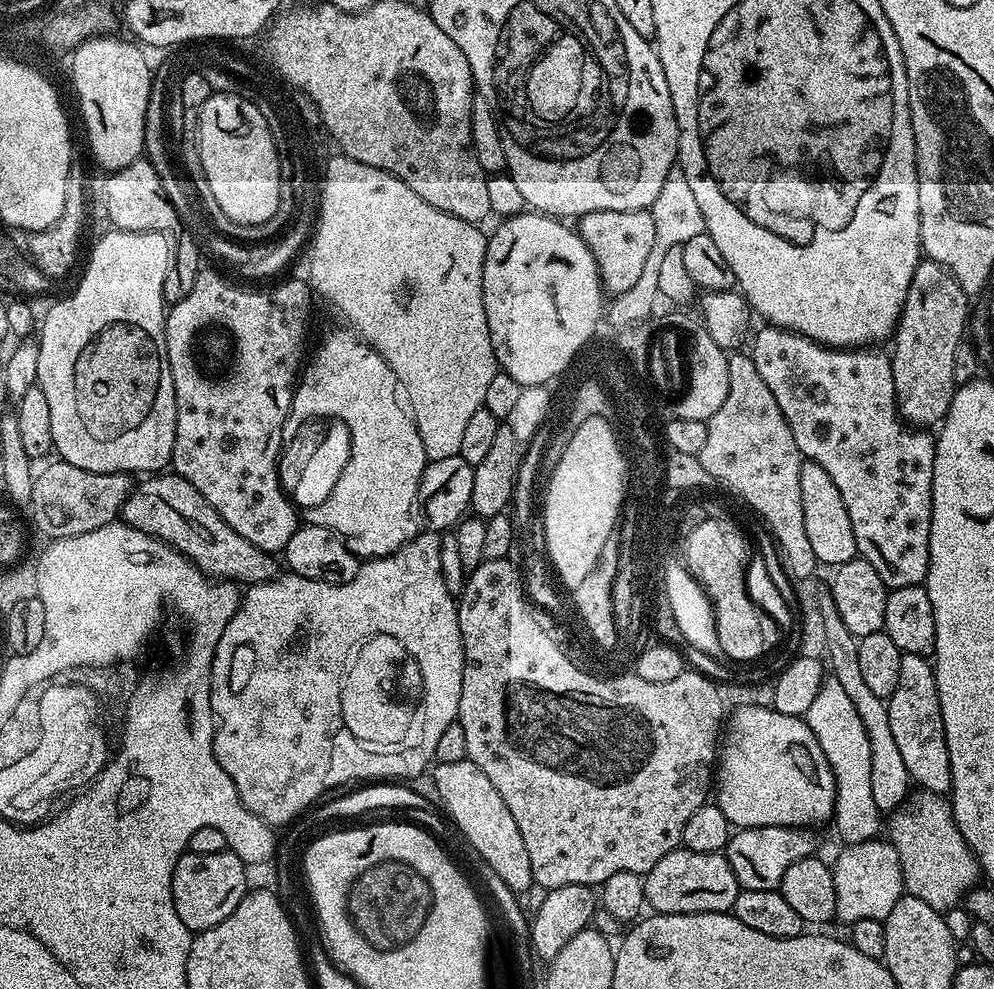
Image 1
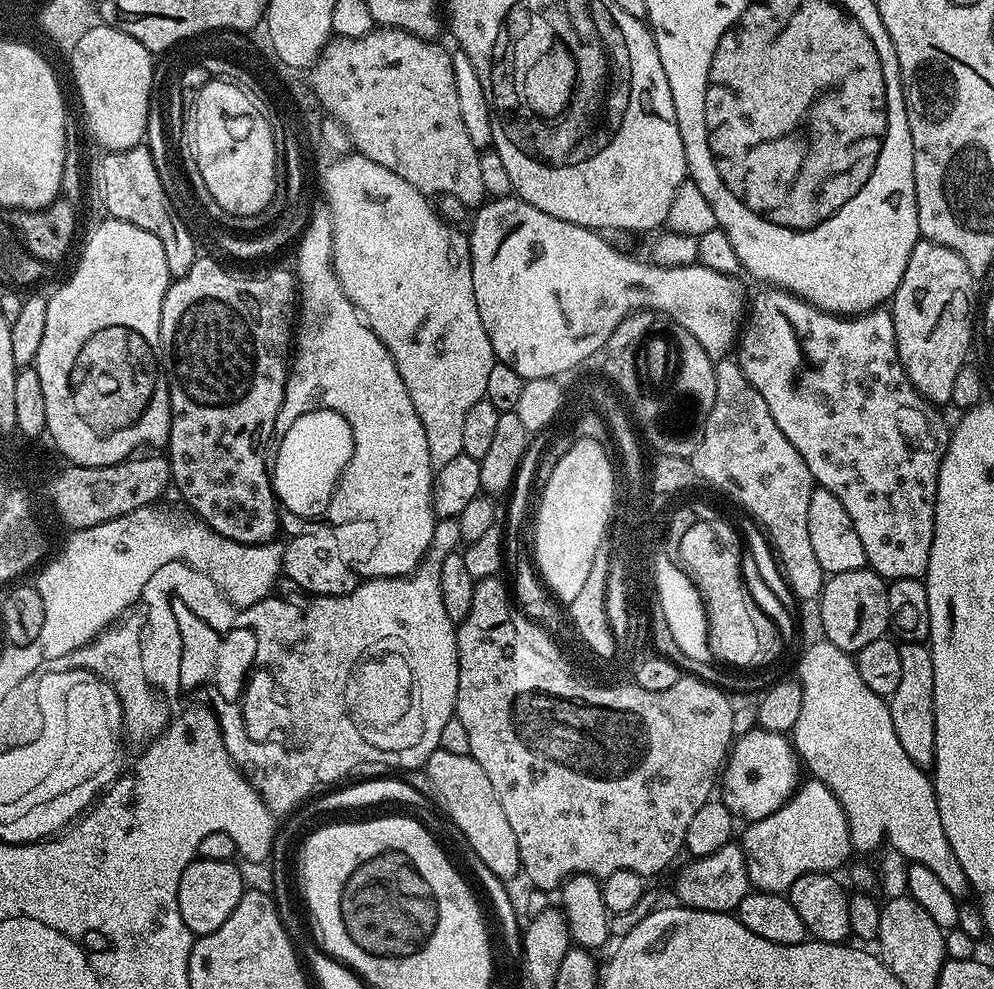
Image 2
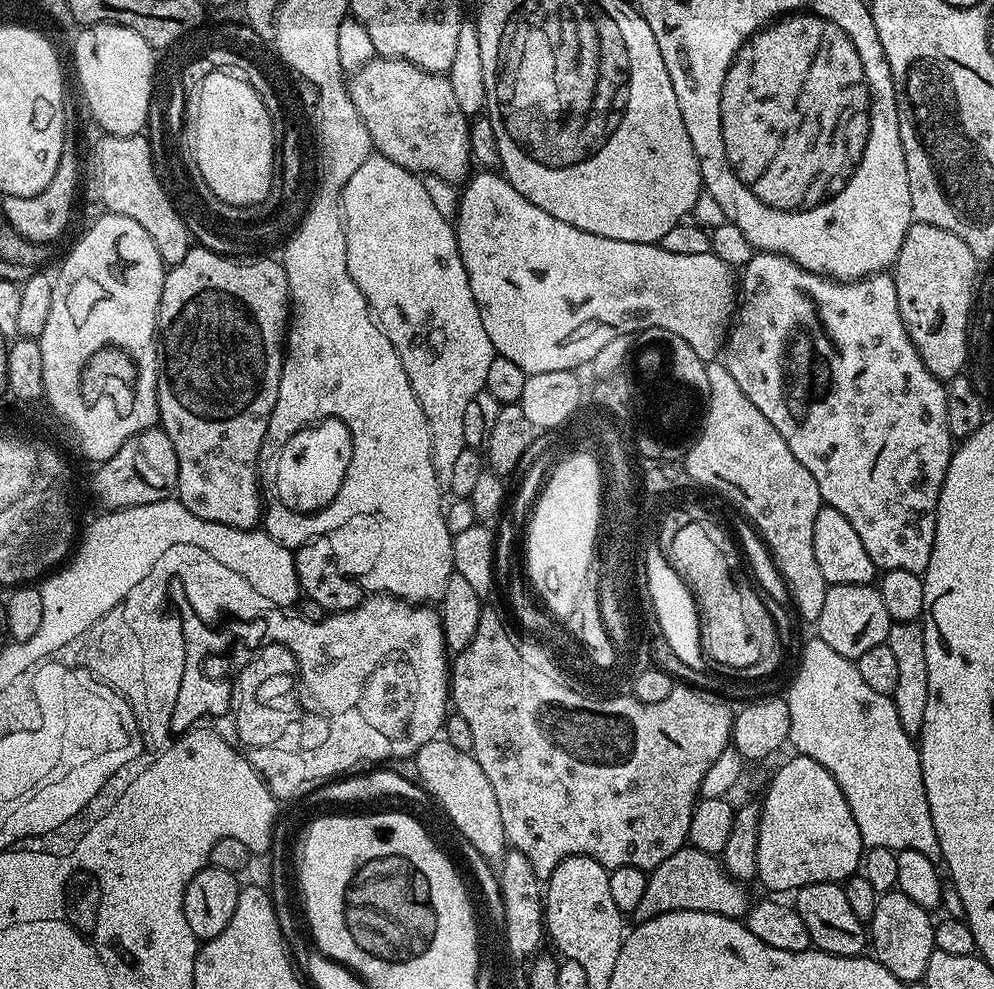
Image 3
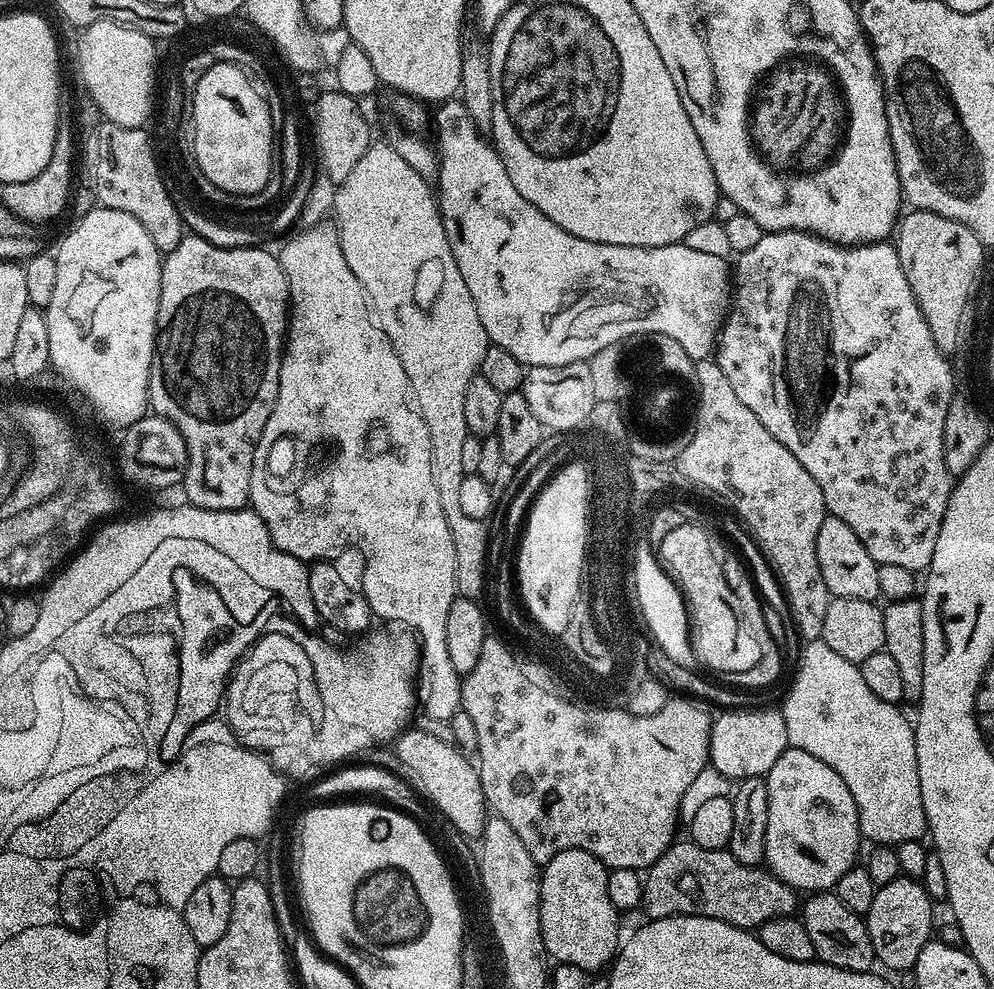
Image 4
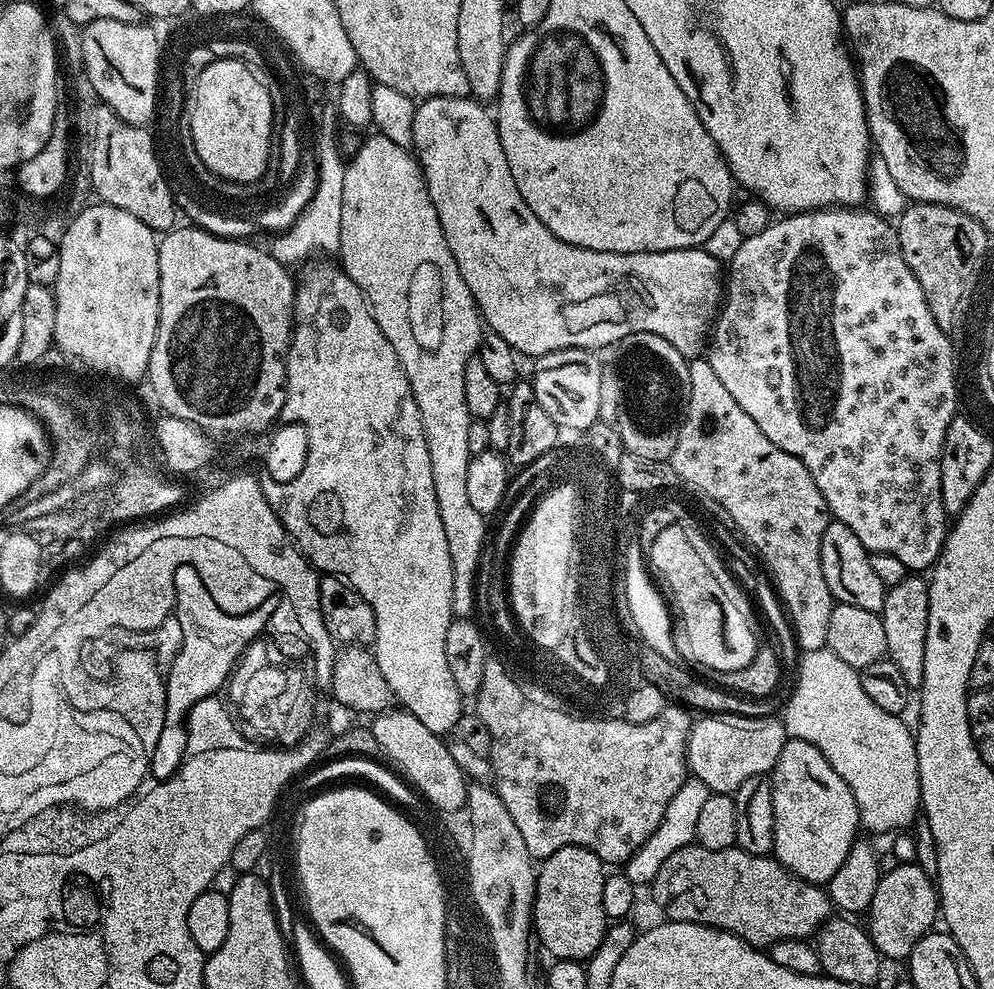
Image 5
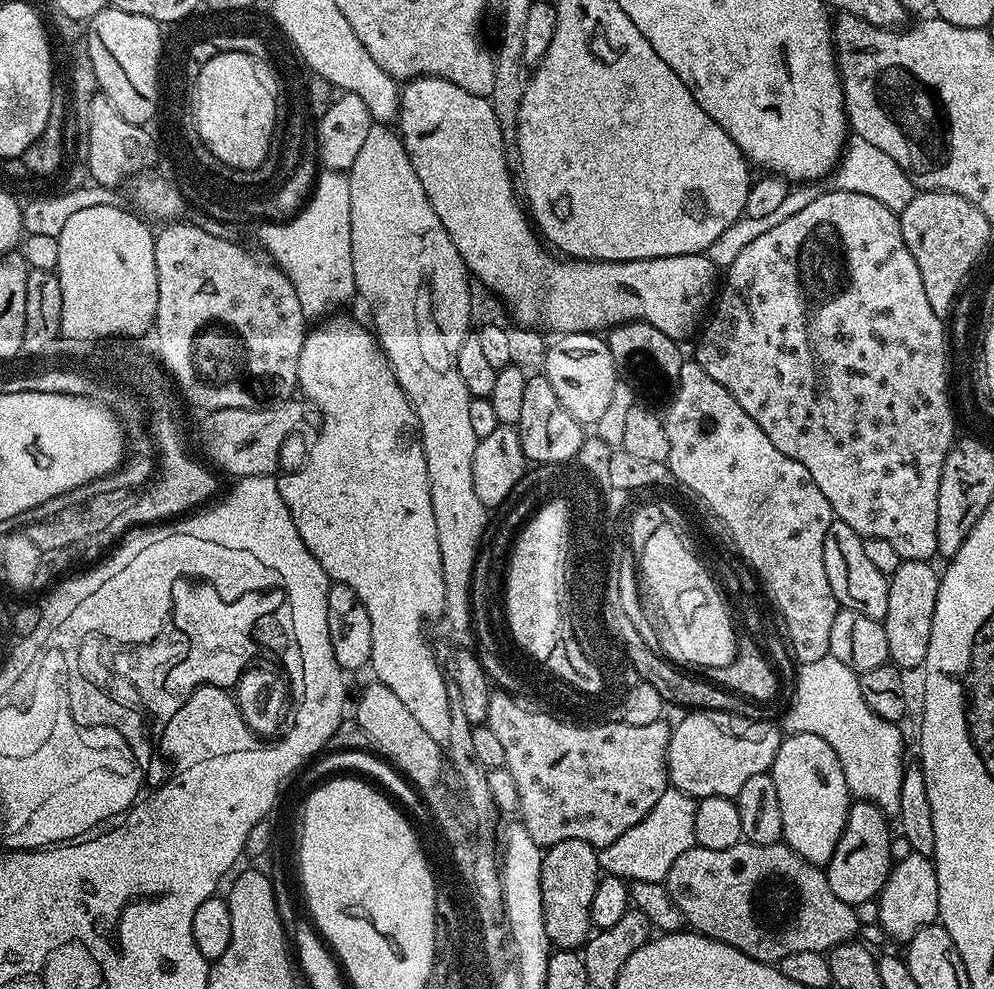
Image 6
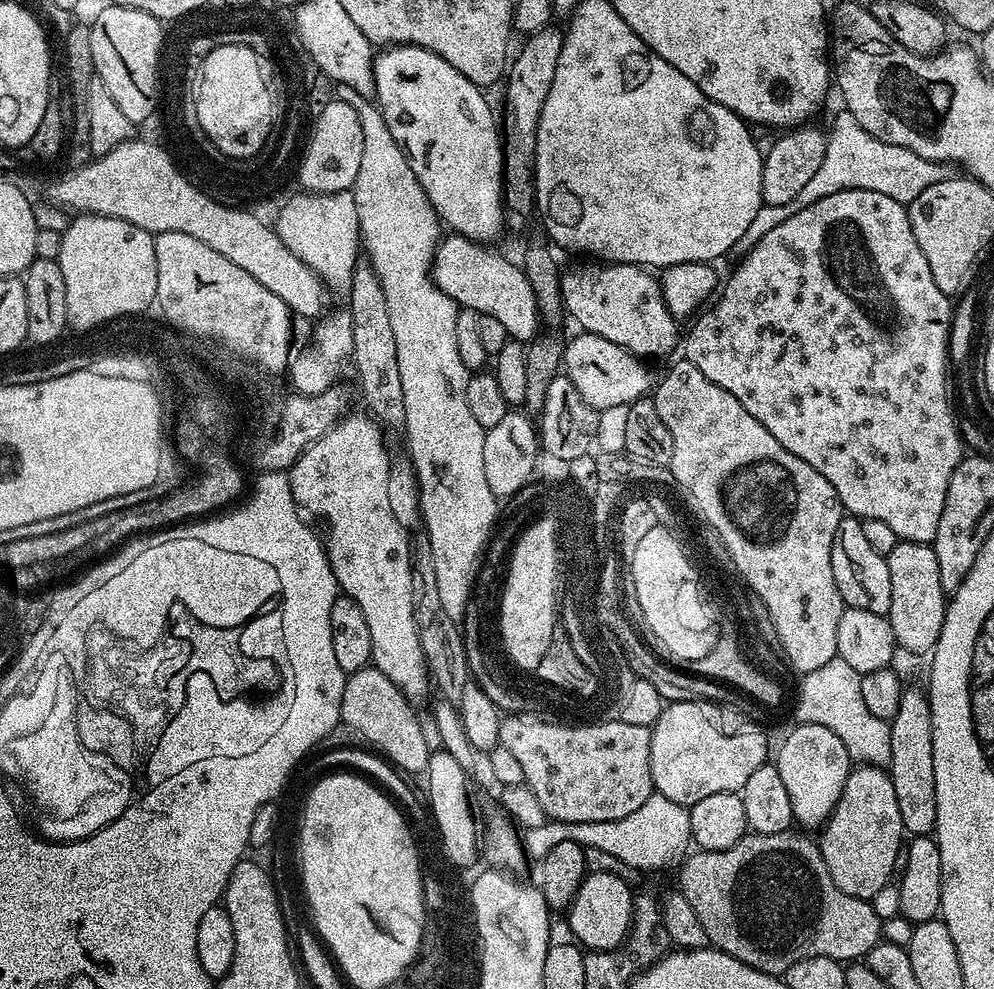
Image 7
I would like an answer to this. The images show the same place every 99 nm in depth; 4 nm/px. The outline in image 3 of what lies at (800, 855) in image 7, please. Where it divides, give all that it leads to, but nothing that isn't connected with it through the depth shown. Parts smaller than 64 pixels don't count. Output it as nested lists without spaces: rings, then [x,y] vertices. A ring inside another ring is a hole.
[[[685,846],[670,854],[670,858],[666,858],[666,862],[662,862],[659,868],[648,872],[646,890],[638,902],[634,916],[637,921],[642,921],[667,912],[694,910],[744,918],[747,917],[750,907],[748,892],[744,888],[747,887],[734,879],[713,853]]]

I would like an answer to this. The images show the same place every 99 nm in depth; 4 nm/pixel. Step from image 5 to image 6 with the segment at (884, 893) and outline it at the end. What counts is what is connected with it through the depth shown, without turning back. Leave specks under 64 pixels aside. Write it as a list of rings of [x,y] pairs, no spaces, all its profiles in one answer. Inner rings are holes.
[[[911,852],[908,858],[895,861],[874,907],[876,916],[880,919],[881,930],[892,940],[907,942],[914,938],[914,934],[918,934],[918,930],[928,924],[937,923],[940,907],[938,874],[933,857]]]

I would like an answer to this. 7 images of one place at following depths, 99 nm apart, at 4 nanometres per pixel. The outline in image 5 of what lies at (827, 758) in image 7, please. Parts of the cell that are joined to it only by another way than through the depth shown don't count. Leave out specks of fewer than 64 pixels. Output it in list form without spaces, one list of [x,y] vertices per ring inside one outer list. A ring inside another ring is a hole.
[[[791,738],[785,739],[782,754],[778,754],[778,762],[770,773],[772,793],[774,794],[774,846],[772,852],[776,861],[786,866],[798,878],[811,884],[827,885],[830,878],[846,862],[846,854],[850,854],[853,844],[858,839],[862,825],[858,806],[854,802],[854,794],[850,794],[850,786],[838,778],[838,774],[822,758],[822,750],[818,746],[810,746],[810,742],[802,742]]]

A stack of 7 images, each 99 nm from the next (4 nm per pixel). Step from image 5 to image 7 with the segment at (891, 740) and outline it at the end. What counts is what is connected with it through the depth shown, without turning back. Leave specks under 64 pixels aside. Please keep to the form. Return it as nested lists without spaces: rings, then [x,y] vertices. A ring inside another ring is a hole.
[[[834,659],[818,670],[810,670],[799,677],[800,689],[796,692],[796,720],[802,724],[826,726],[842,738],[848,757],[860,766],[884,766],[890,758],[889,721],[874,718],[862,702],[861,673],[852,669],[846,661]]]

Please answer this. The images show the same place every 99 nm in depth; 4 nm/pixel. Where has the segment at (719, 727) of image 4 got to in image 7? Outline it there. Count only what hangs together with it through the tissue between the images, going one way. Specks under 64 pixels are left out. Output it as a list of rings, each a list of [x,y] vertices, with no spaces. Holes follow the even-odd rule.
[[[694,701],[669,703],[652,725],[650,772],[652,787],[670,802],[691,806],[710,794],[740,792],[750,774],[768,759],[768,740],[752,726],[738,734],[722,734],[704,713],[705,705]]]

